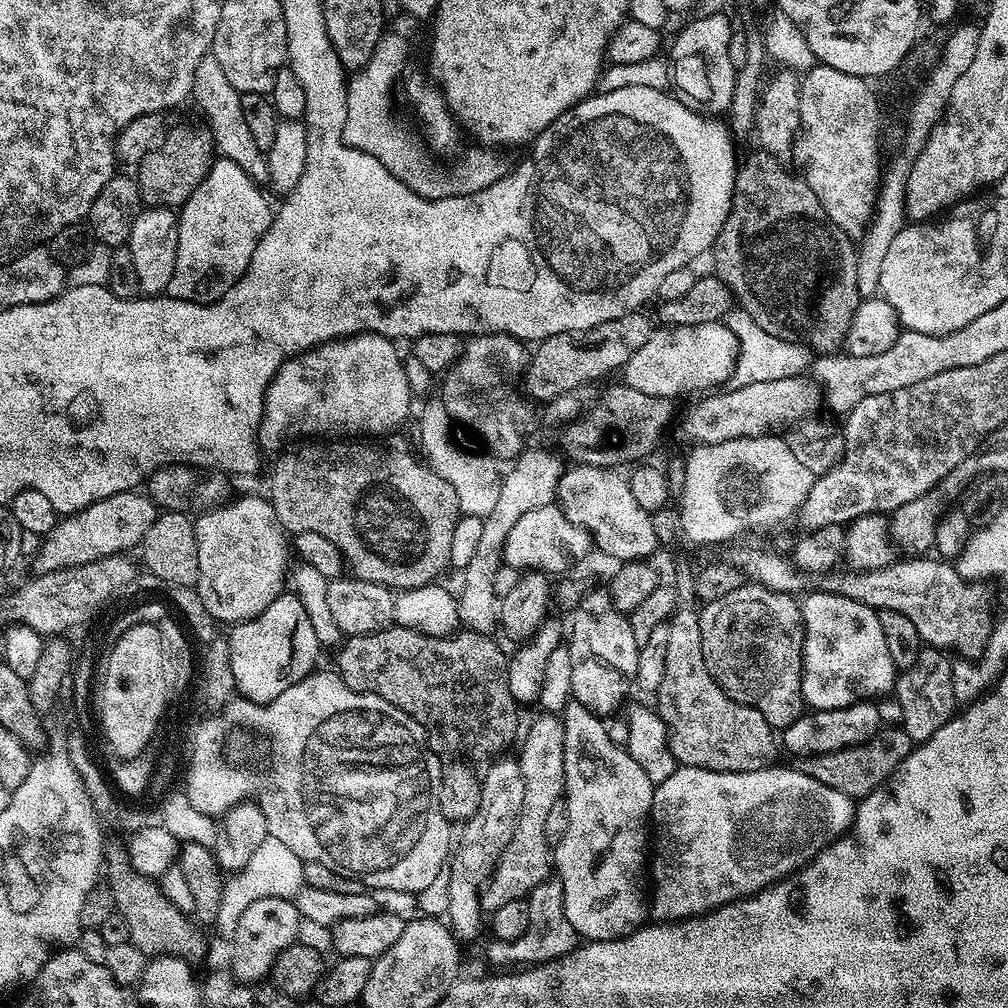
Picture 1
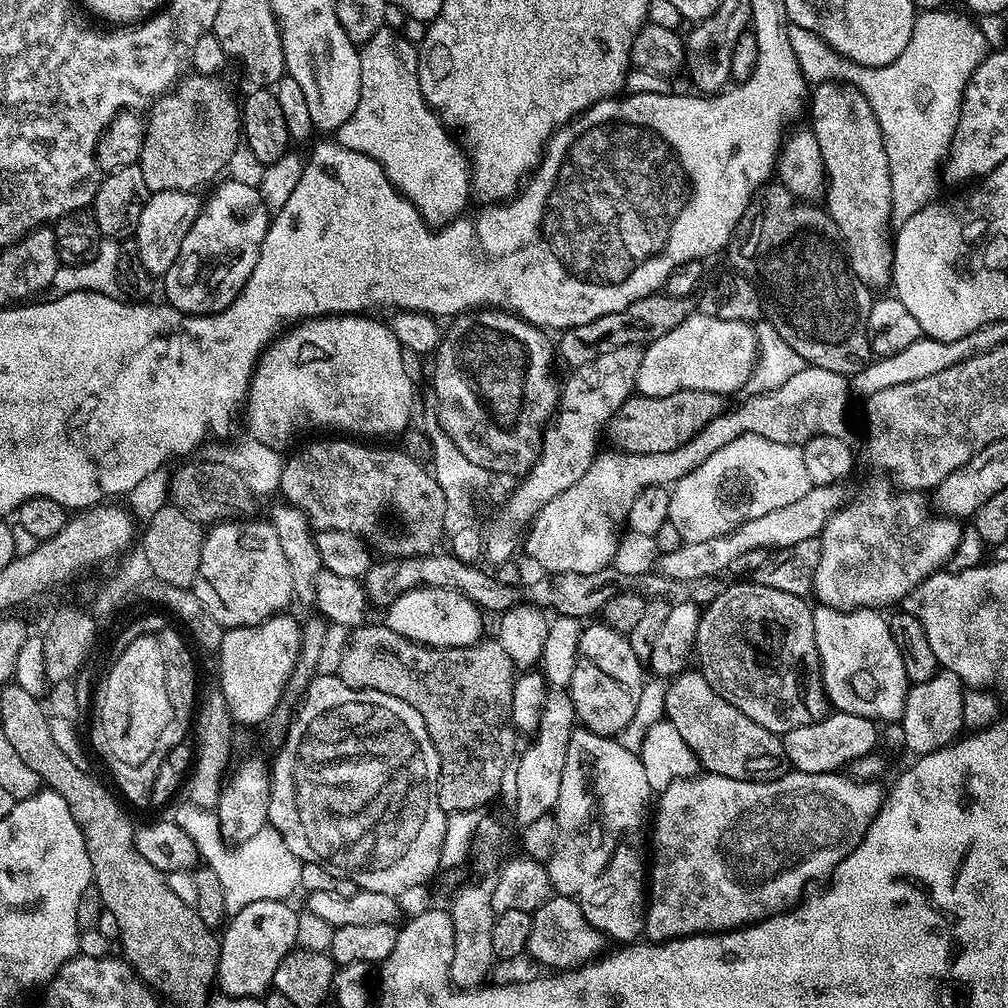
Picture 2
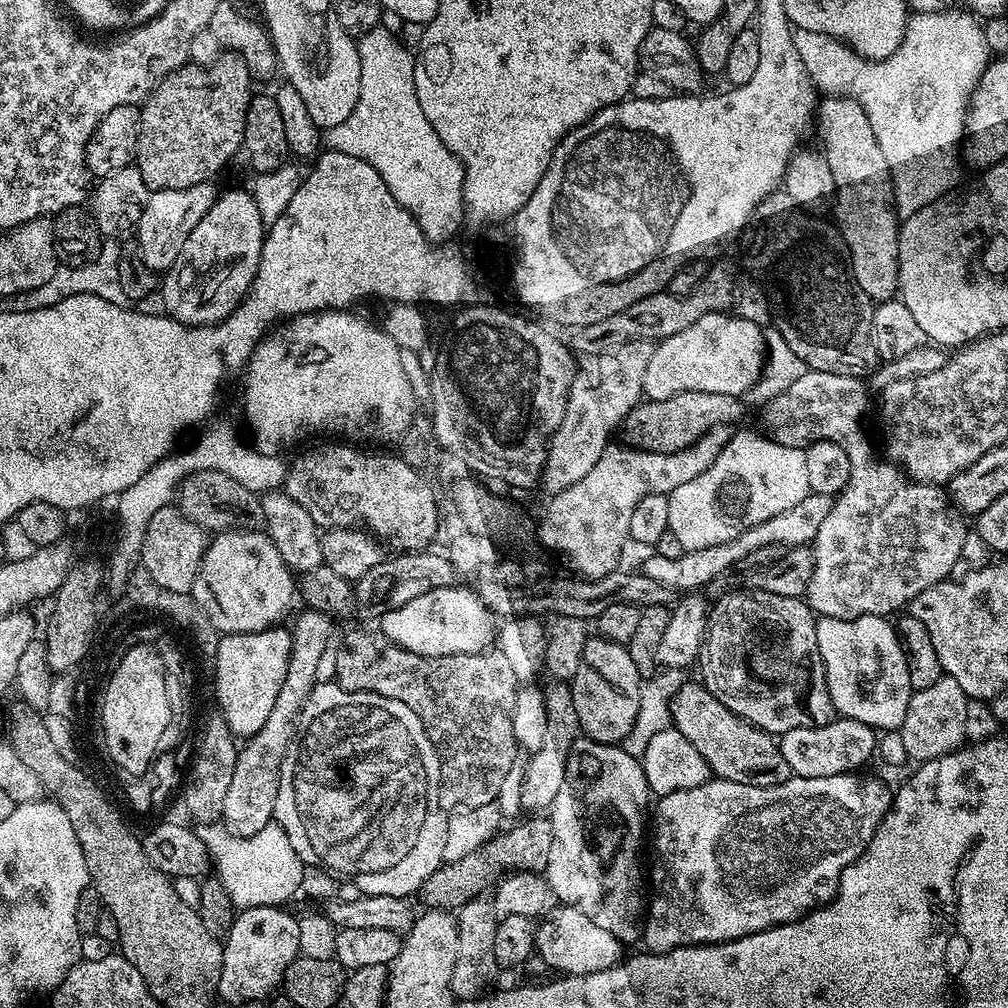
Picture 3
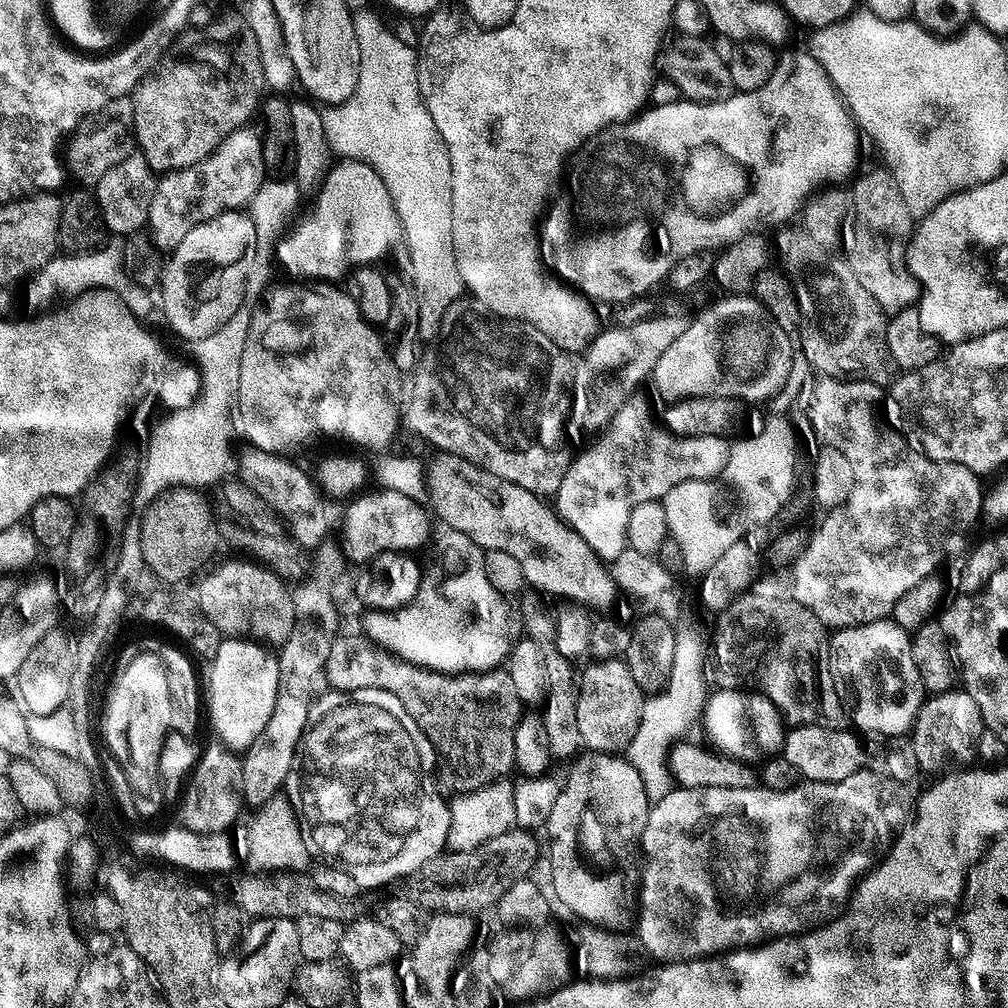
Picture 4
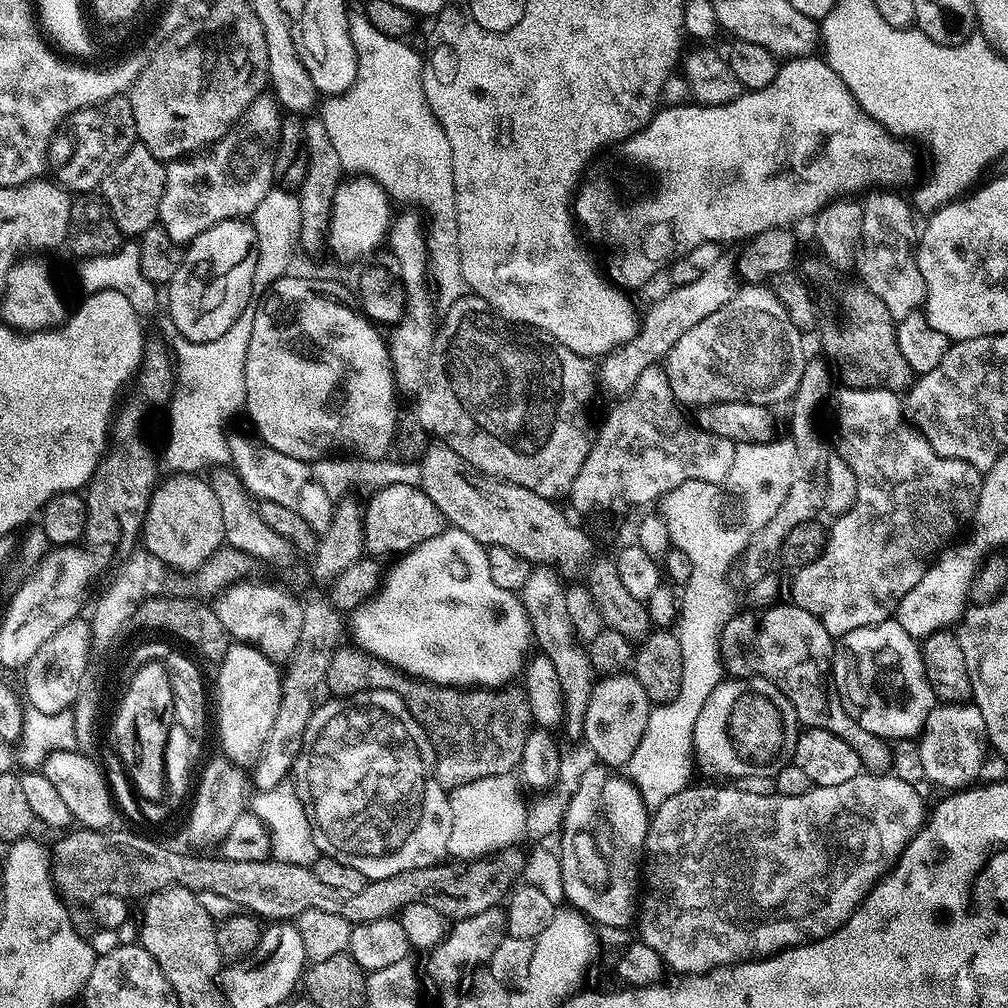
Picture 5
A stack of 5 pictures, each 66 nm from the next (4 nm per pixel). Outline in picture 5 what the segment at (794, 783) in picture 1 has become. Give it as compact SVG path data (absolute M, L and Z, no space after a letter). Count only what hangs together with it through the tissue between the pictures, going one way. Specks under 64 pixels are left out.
M861 774L850 778L850 782L841 782L838 786L813 786L806 794L793 796L763 797L743 793L735 786L715 788L712 784L704 784L701 788L683 788L678 794L674 794L674 798L666 798L666 802L662 802L662 806L658 806L651 813L648 821L648 837L644 843L646 887L642 892L642 907L638 912L639 939L656 951L671 971L673 968L673 973L691 974L742 964L746 960L772 956L786 948L797 948L800 944L809 944L811 940L826 938L831 932L838 931L855 914L868 891L894 867L904 847L924 825L926 804L924 808L924 800L916 791L917 785L900 781L893 774Z

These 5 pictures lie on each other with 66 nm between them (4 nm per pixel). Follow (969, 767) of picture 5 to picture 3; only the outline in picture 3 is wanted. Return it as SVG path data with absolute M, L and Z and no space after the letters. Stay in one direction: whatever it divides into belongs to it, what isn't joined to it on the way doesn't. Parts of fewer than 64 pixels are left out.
M940 675L938 682L934 686L926 686L926 690L915 690L910 698L910 706L906 706L906 718L898 730L902 736L903 745L906 746L906 754L909 761L923 762L926 760L937 760L939 756L945 756L951 752L956 752L966 744L966 706L969 697L954 682L954 678Z

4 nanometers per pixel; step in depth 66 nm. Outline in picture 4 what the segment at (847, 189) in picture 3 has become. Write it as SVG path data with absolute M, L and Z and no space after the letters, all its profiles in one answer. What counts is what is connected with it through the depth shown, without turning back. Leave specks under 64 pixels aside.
M879 167L851 181L850 211L842 229L842 252L863 289L874 296L885 313L891 314L913 307L920 297L920 288L908 271L913 213L906 210L906 202L902 202L891 172L887 167Z

